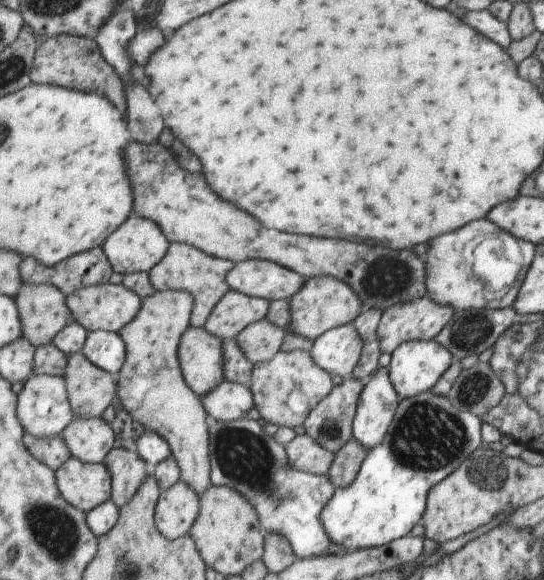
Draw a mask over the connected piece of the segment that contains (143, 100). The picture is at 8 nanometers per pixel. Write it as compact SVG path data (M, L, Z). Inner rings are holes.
M127 85L127 123L131 123L131 131L135 131L135 141L151 145L157 142L165 122L160 113L155 111L146 88L141 85Z

